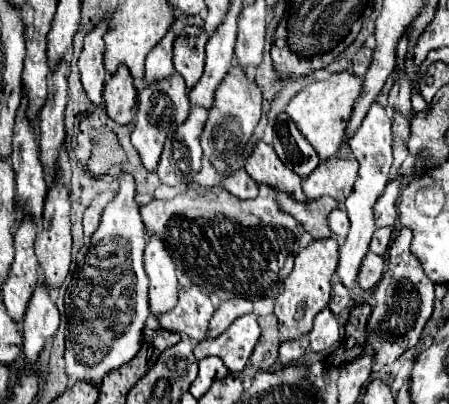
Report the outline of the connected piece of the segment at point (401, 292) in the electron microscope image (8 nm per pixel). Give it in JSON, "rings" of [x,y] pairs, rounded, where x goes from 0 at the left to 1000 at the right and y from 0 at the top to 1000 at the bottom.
{"rings":[[[893,564],[866,609],[866,668],[831,718],[831,767],[817,792],[813,861],[831,866],[835,901],[875,901],[906,861],[933,847],[938,817],[964,772],[964,698],[947,683],[938,649],[915,624],[915,574]]]}

